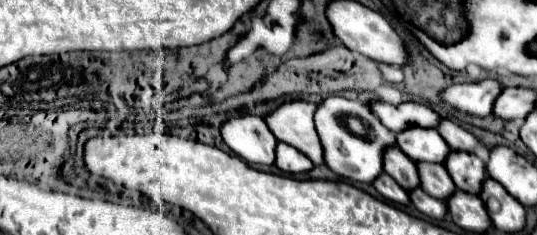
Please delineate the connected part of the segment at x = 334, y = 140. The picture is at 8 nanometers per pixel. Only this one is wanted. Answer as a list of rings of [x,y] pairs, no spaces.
[[[329,96],[317,108],[315,128],[323,142],[327,166],[335,174],[355,182],[371,184],[383,172],[383,152],[391,146],[397,146],[395,134],[379,122],[371,108],[367,108],[367,104],[347,100],[341,96]]]

